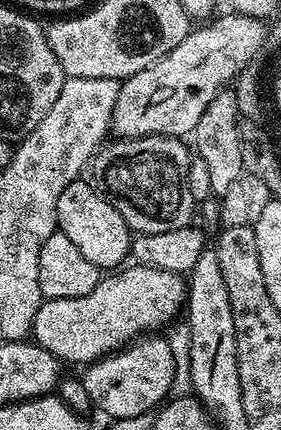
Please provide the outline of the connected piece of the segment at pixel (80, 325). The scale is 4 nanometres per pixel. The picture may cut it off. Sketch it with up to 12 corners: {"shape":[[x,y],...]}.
{"shape":[[137,264],[44,300],[34,344],[86,367],[184,312],[184,274]]}

